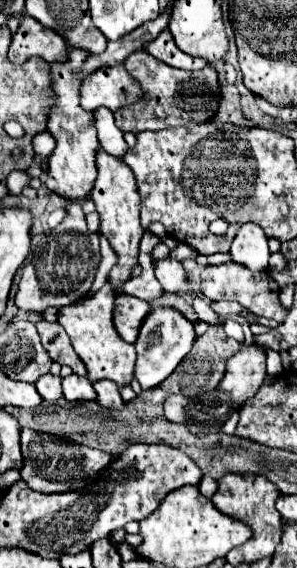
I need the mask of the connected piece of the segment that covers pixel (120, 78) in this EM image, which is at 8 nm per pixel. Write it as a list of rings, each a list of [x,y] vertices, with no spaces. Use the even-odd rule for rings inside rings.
[[[123,63],[93,71],[81,85],[81,105],[87,111],[95,111],[101,105],[115,111],[139,101],[139,97],[141,87],[127,73]]]

